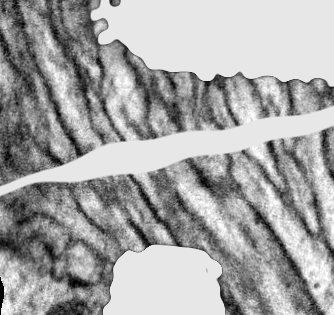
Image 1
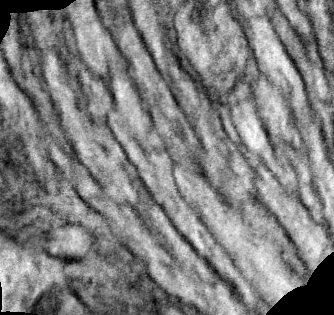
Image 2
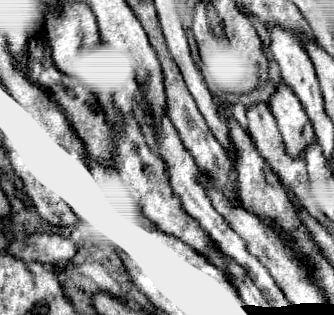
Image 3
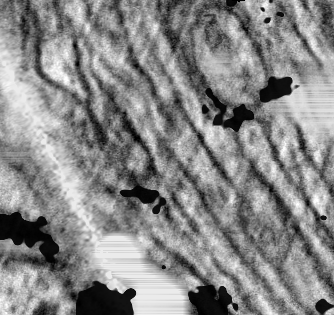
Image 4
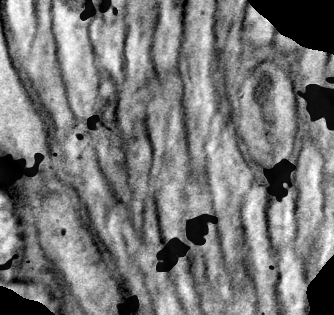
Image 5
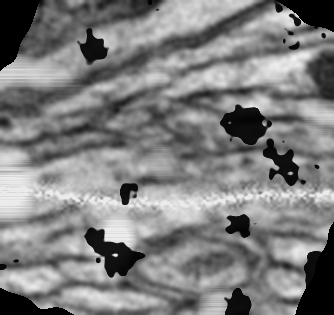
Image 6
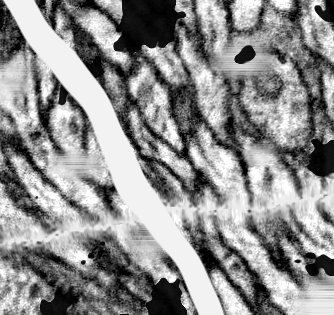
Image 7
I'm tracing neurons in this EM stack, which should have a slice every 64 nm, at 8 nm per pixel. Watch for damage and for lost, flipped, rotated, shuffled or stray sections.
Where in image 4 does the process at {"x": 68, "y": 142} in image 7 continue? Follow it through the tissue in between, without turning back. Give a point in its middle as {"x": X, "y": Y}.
{"x": 59, "y": 53}

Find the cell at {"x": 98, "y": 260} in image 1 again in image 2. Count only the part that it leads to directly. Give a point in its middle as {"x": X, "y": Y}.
{"x": 72, "y": 242}

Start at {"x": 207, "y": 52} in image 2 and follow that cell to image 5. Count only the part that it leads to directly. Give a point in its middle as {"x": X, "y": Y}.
{"x": 268, "y": 124}

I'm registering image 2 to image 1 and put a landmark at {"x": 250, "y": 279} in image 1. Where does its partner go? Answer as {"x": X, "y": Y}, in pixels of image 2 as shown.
{"x": 245, "y": 253}

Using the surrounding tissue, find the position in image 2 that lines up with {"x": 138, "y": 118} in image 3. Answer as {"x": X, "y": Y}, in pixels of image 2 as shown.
{"x": 120, "y": 138}

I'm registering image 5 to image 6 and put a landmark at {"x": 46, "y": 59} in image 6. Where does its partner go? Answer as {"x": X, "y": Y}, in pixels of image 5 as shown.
{"x": 72, "y": 273}

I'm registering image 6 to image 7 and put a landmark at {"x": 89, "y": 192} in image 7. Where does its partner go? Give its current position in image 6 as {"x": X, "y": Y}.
{"x": 162, "y": 99}

